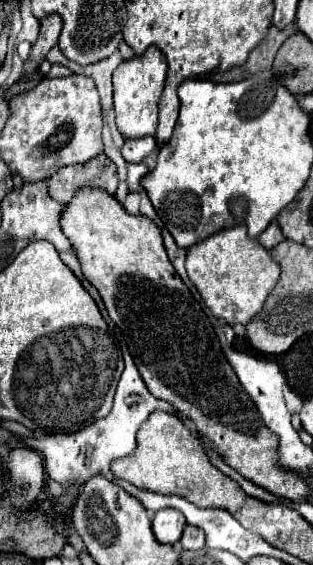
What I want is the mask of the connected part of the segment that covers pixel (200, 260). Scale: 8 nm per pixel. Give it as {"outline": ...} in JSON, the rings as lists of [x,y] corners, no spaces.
{"outline":[[[245,226],[221,230],[203,240],[203,244],[189,248],[185,268],[207,308],[229,326],[247,324],[259,314],[279,280],[279,264],[273,262],[271,254],[257,240],[247,238]]]}

